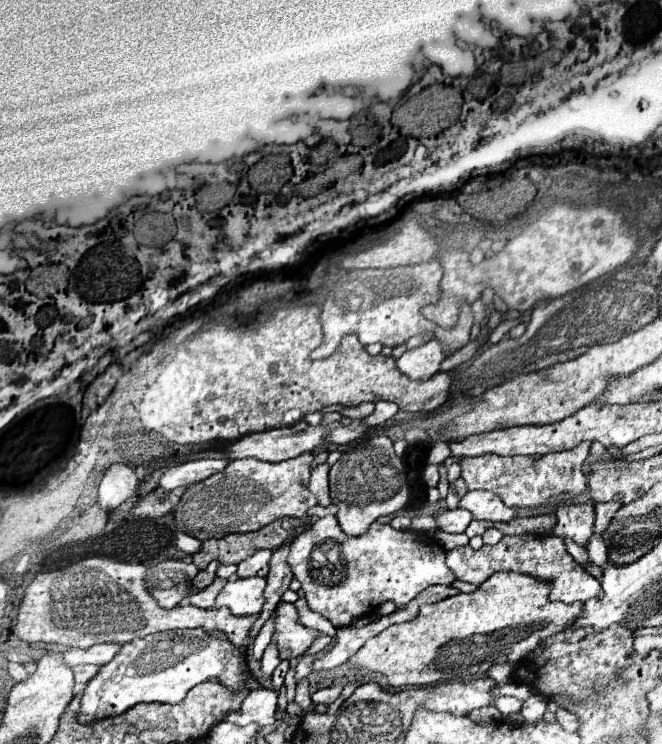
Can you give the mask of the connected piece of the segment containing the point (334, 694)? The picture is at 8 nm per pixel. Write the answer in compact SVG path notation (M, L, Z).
M330 686L330 688L322 688L318 692L312 694L312 702L314 704L332 704L342 692L342 686Z

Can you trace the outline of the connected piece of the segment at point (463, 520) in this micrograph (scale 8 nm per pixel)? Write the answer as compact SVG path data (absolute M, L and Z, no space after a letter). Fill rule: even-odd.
M456 508L456 510L442 510L436 514L436 522L440 526L440 530L444 532L452 532L452 534L462 534L468 524L472 522L470 512L466 512L464 508Z

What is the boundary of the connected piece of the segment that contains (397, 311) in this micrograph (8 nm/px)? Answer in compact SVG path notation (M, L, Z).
M430 260L426 264L418 264L418 266L406 266L406 268L386 268L382 272L378 270L356 270L346 274L328 294L328 298L322 304L322 312L320 312L320 320L322 320L322 328L324 328L324 342L320 348L314 350L314 358L326 358L330 356L338 344L342 342L344 336L348 334L356 334L360 338L360 342L364 346L372 344L372 342L380 342L382 346L398 346L404 344L408 338L418 336L418 334L432 334L444 348L446 356L452 356L456 350L460 350L462 346L466 346L470 342L470 330L472 330L472 310L468 304L460 304L460 314L458 314L458 324L450 330L446 328L438 328L434 322L426 320L422 316L422 308L426 304L436 304L438 296L440 296L440 278L442 278L442 266L438 260Z

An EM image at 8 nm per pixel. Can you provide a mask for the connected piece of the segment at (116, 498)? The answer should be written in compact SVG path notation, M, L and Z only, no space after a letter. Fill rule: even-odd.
M112 464L100 486L98 486L98 506L100 510L104 510L106 514L114 512L118 506L122 506L124 502L132 500L138 492L140 480L136 478L134 470L128 468L126 464Z

